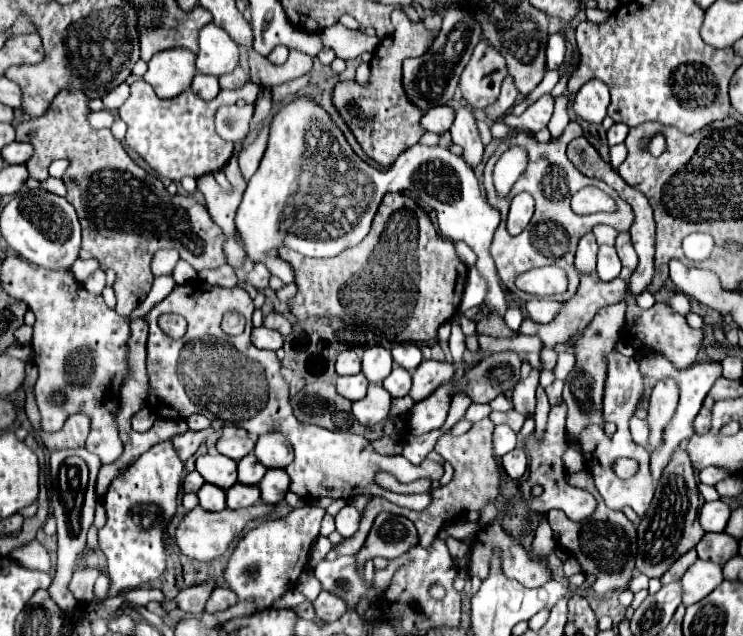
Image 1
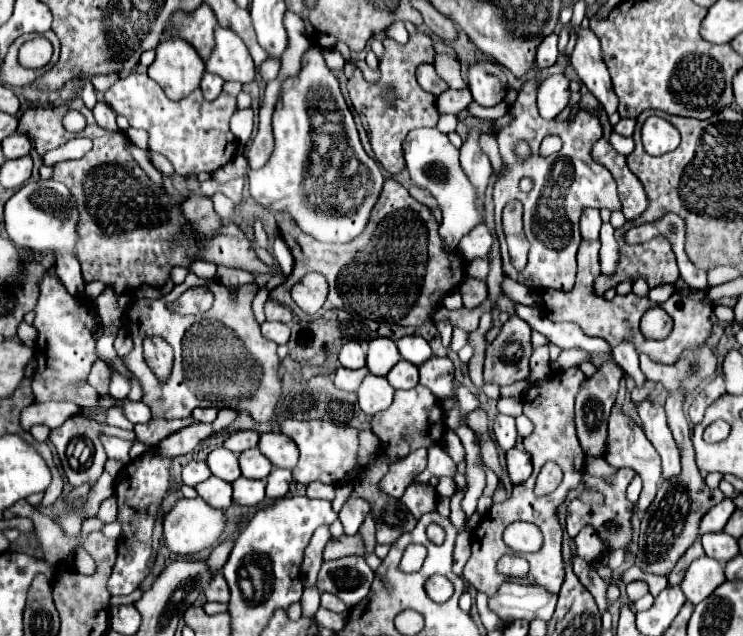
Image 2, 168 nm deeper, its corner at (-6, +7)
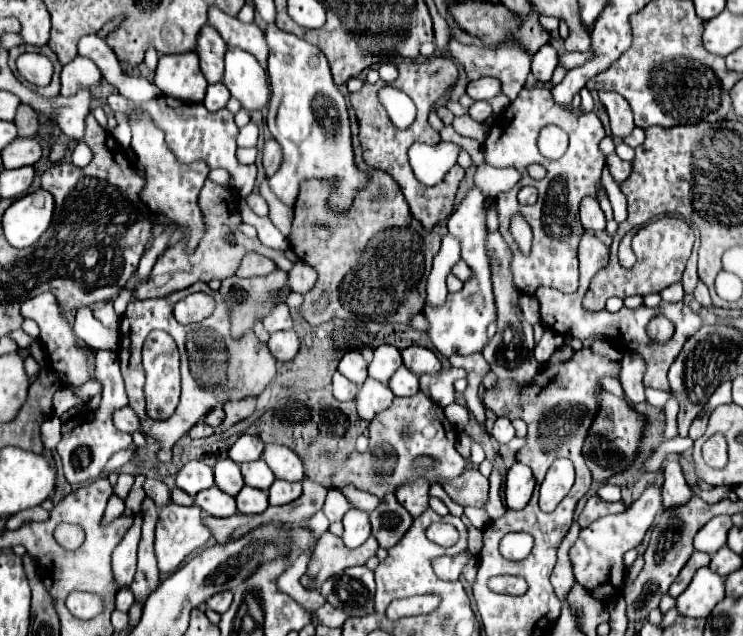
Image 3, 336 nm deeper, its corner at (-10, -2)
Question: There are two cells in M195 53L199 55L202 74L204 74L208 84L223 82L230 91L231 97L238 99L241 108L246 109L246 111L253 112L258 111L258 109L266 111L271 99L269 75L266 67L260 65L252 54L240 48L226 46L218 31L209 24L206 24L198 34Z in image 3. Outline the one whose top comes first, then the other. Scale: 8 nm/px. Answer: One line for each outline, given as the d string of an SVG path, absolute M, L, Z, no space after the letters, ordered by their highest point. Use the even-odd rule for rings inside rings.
M206 24L197 37L197 49L202 74L208 84L223 82L225 53L229 47L214 27Z
M228 48L225 53L225 73L223 83L226 85L231 97L240 101L241 108L253 112L258 109L266 111L271 99L271 87L269 85L269 75L266 67L260 65L252 54L240 48Z

